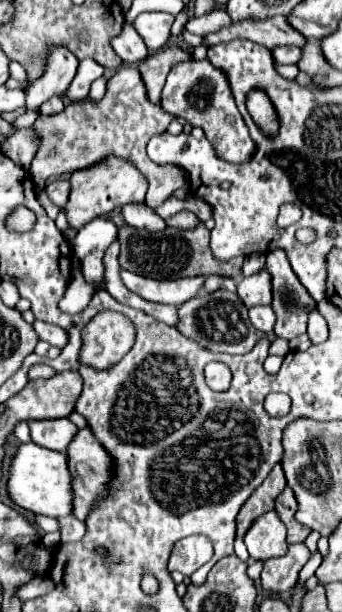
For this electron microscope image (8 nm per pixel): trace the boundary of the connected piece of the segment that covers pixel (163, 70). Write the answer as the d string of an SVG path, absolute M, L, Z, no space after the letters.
M164 47L160 51L156 51L156 55L144 59L138 65L140 75L146 83L148 89L148 97L156 103L162 97L162 89L164 89L164 81L172 69L172 65L178 65L180 61L190 61L192 55L188 51L184 51L182 47Z

